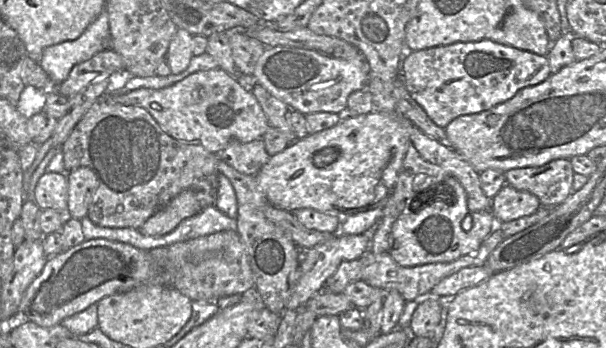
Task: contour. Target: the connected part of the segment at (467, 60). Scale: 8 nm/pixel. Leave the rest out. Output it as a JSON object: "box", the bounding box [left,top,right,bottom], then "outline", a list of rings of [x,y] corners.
{"box":[400,40,552,128],"outline":[[[480,40],[406,51],[400,74],[411,97],[437,126],[445,128],[459,116],[480,113],[509,100],[519,90],[543,82],[552,72],[547,56]]]}

